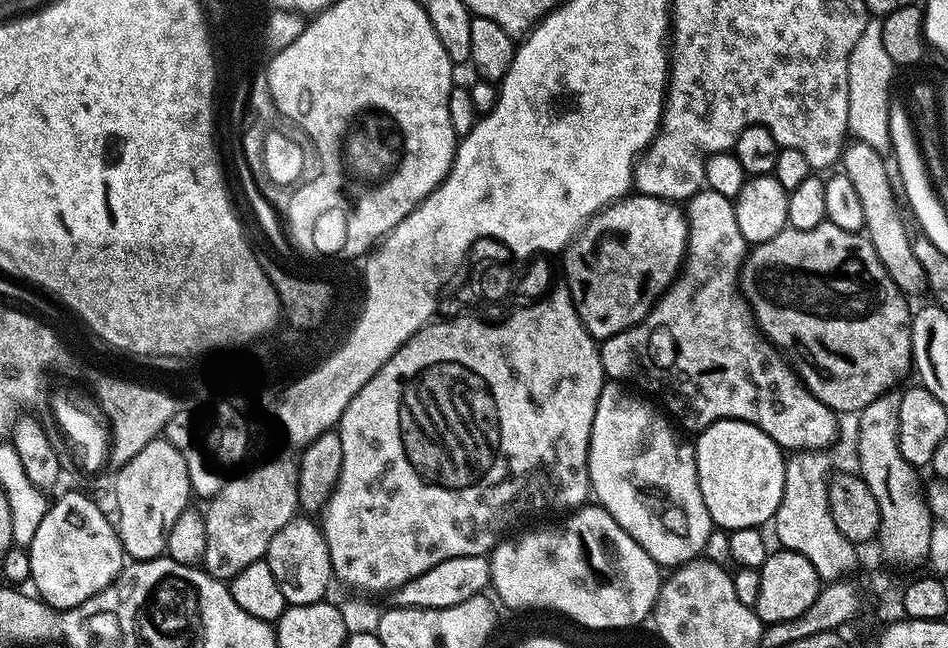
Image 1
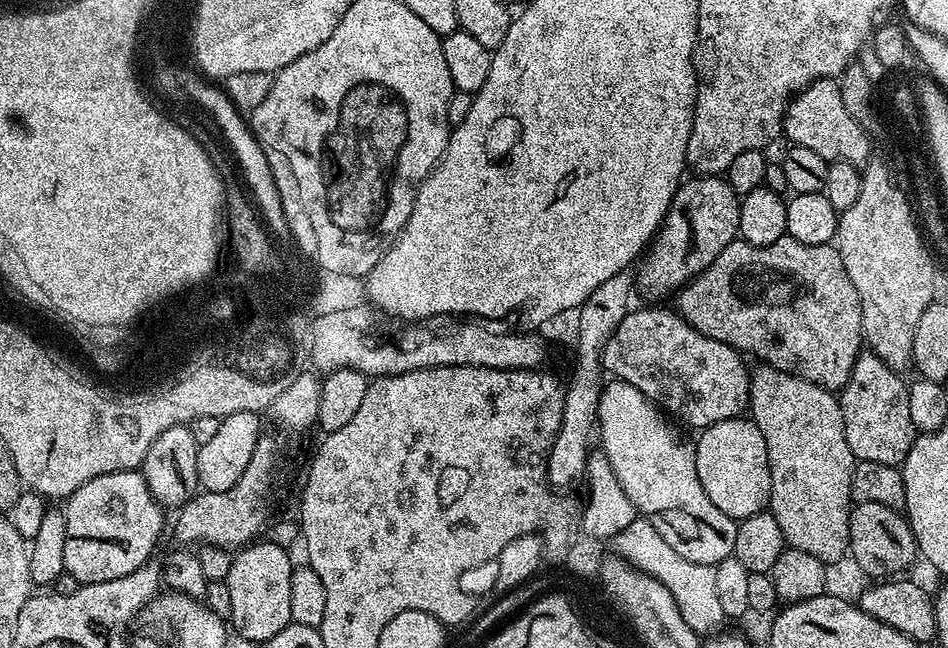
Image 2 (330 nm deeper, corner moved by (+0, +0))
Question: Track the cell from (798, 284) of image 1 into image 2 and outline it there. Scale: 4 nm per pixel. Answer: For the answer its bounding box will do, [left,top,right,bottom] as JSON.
[675,238,864,390]

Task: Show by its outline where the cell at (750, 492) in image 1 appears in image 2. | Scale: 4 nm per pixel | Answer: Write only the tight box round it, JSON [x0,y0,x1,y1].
[694,418,772,522]

